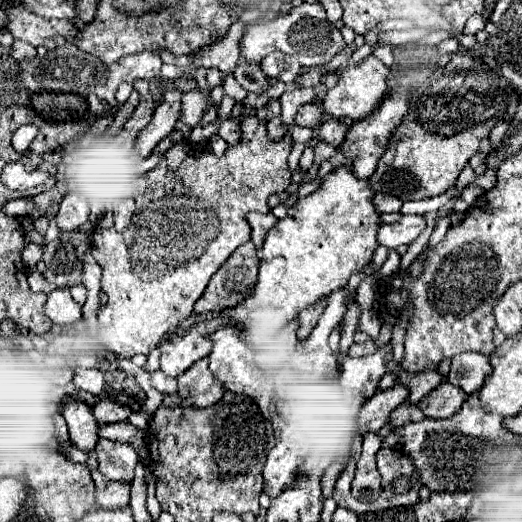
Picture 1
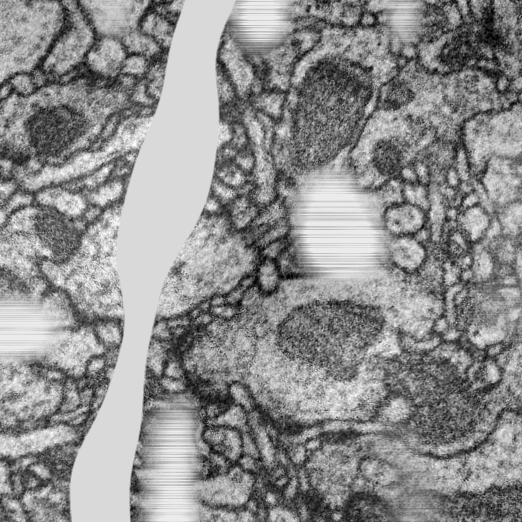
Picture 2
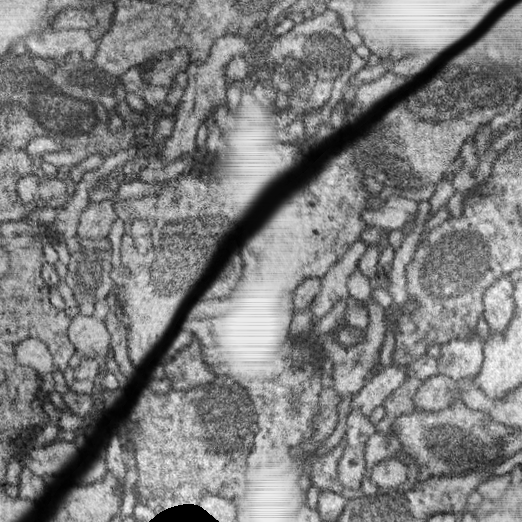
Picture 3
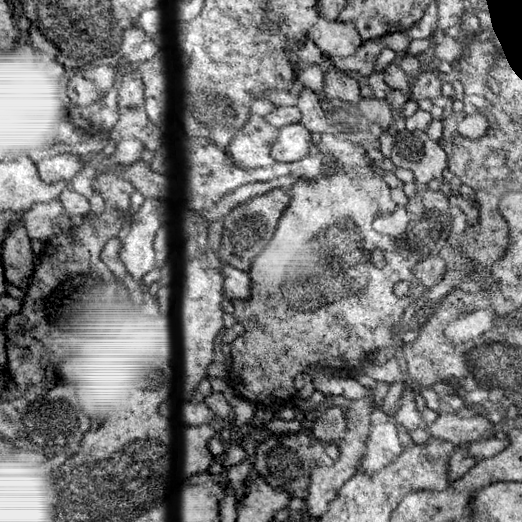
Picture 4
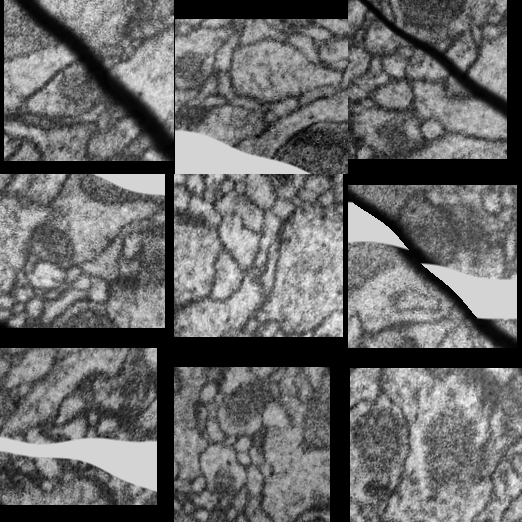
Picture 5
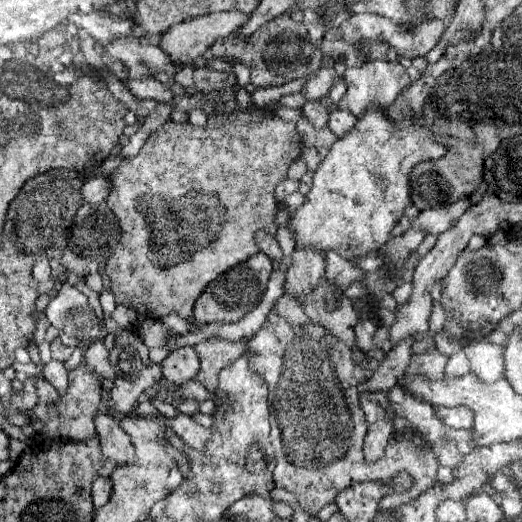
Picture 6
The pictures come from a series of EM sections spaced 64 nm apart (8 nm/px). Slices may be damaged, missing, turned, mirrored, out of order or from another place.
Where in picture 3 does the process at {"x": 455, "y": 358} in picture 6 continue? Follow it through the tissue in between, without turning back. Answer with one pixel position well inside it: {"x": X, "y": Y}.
{"x": 427, "y": 366}

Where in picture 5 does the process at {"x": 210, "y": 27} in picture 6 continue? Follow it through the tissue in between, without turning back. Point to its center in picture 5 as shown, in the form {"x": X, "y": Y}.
{"x": 36, "y": 363}

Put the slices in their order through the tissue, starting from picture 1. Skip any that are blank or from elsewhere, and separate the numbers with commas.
1, 3, 5, 4, 2, 6

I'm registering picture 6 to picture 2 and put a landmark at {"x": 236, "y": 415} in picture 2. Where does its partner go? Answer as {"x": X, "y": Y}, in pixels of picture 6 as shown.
{"x": 216, "y": 111}

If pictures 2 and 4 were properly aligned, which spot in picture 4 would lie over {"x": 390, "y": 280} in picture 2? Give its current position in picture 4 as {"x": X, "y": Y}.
{"x": 328, "y": 194}

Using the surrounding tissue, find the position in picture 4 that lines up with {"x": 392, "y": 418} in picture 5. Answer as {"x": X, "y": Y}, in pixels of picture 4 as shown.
{"x": 203, "y": 124}

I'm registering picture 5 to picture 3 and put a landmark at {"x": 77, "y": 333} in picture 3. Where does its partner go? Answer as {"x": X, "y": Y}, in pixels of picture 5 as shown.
{"x": 209, "y": 460}

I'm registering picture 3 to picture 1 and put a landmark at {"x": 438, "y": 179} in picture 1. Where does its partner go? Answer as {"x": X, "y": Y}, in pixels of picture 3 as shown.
{"x": 424, "y": 166}

